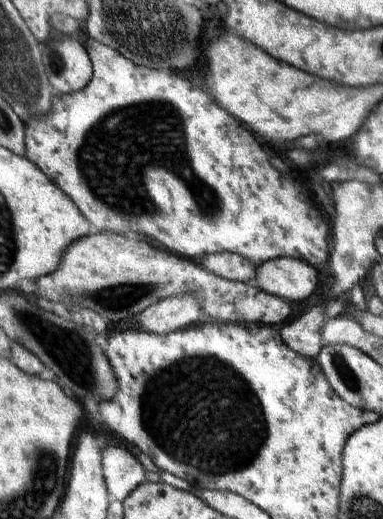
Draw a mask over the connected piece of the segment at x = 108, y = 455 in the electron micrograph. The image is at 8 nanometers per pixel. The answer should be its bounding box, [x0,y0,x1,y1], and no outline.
[102,447,147,501]

